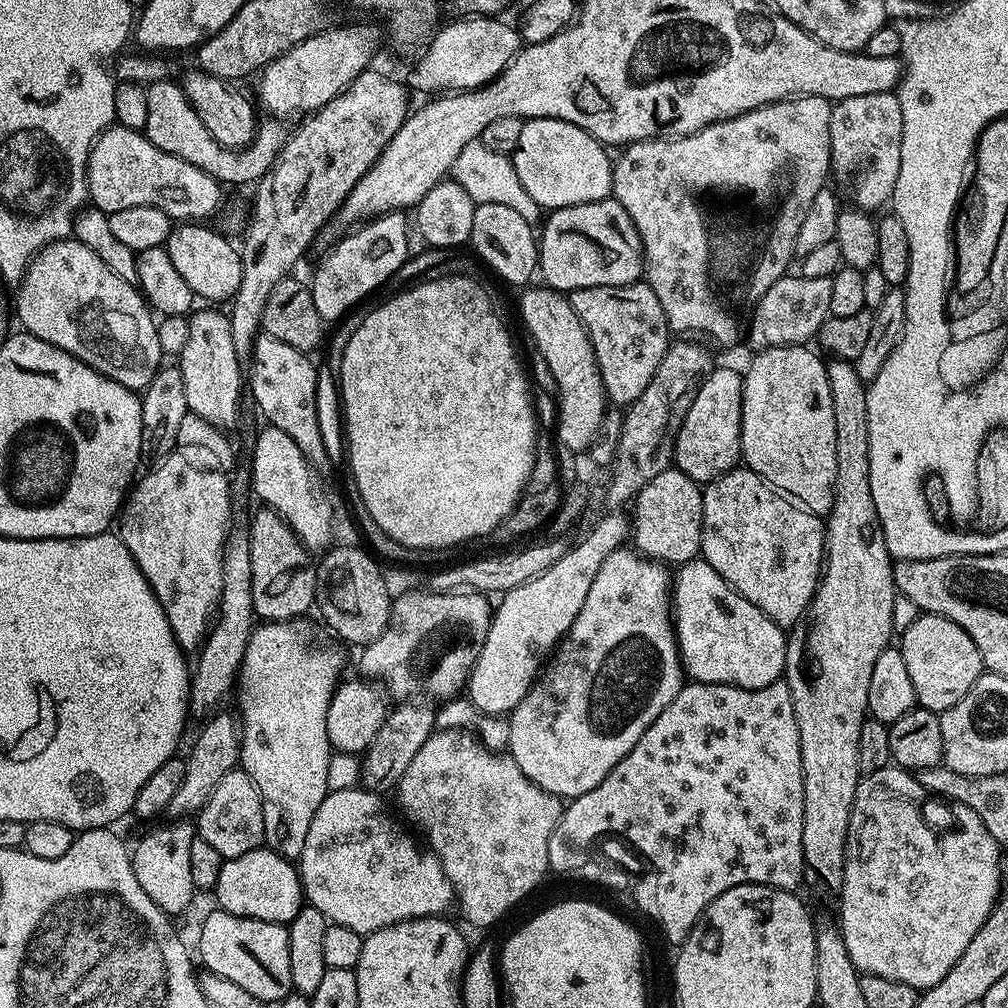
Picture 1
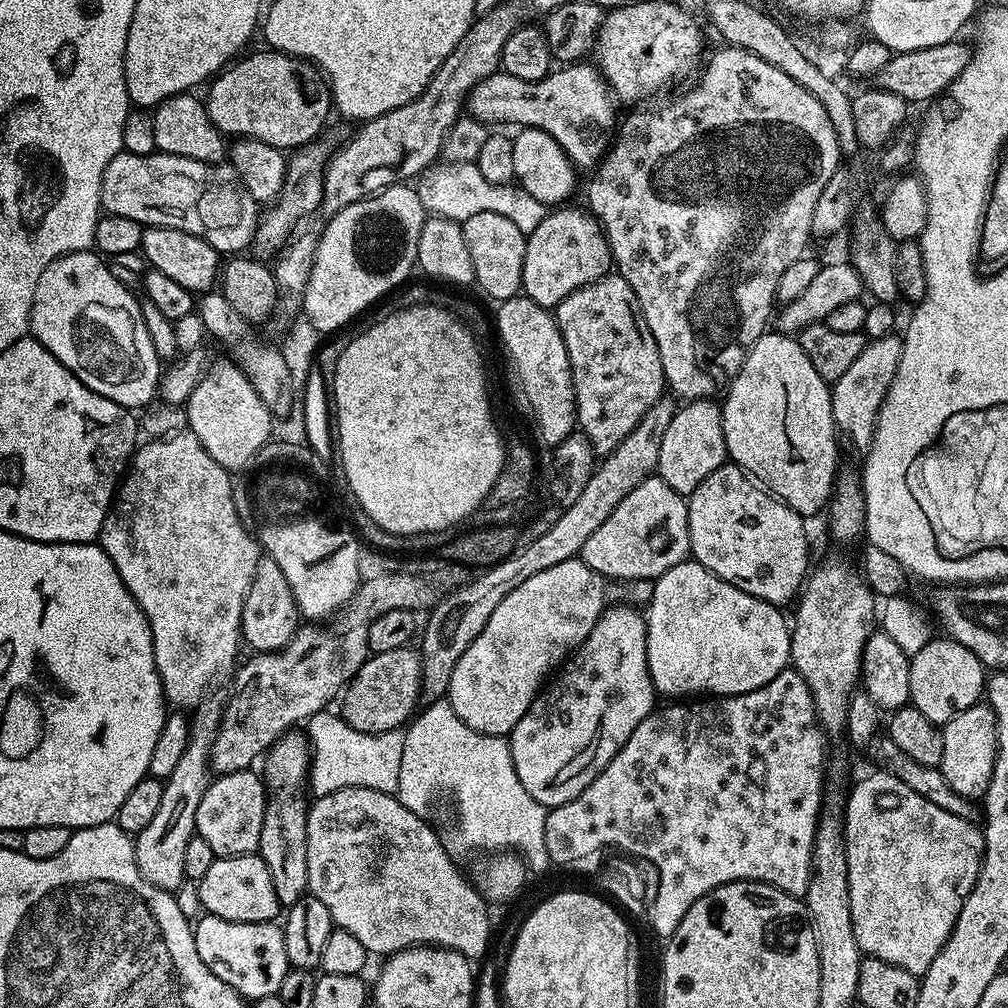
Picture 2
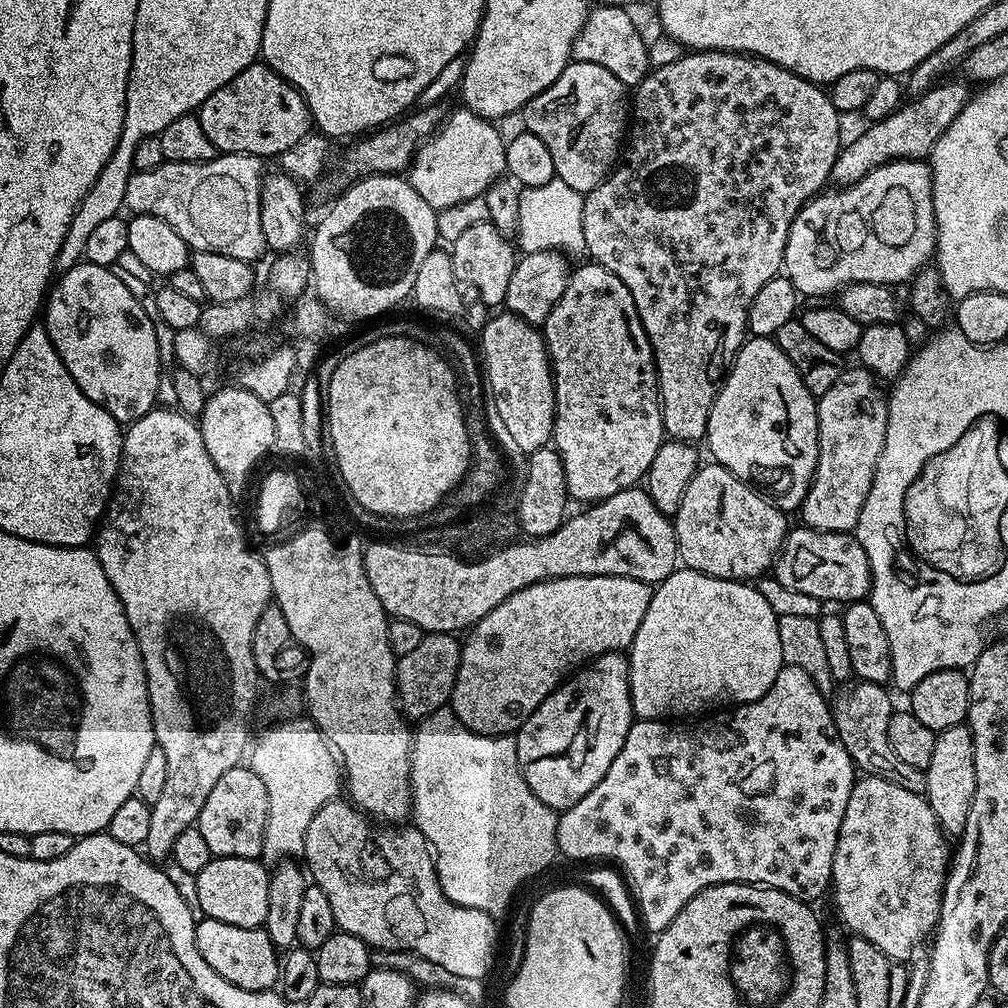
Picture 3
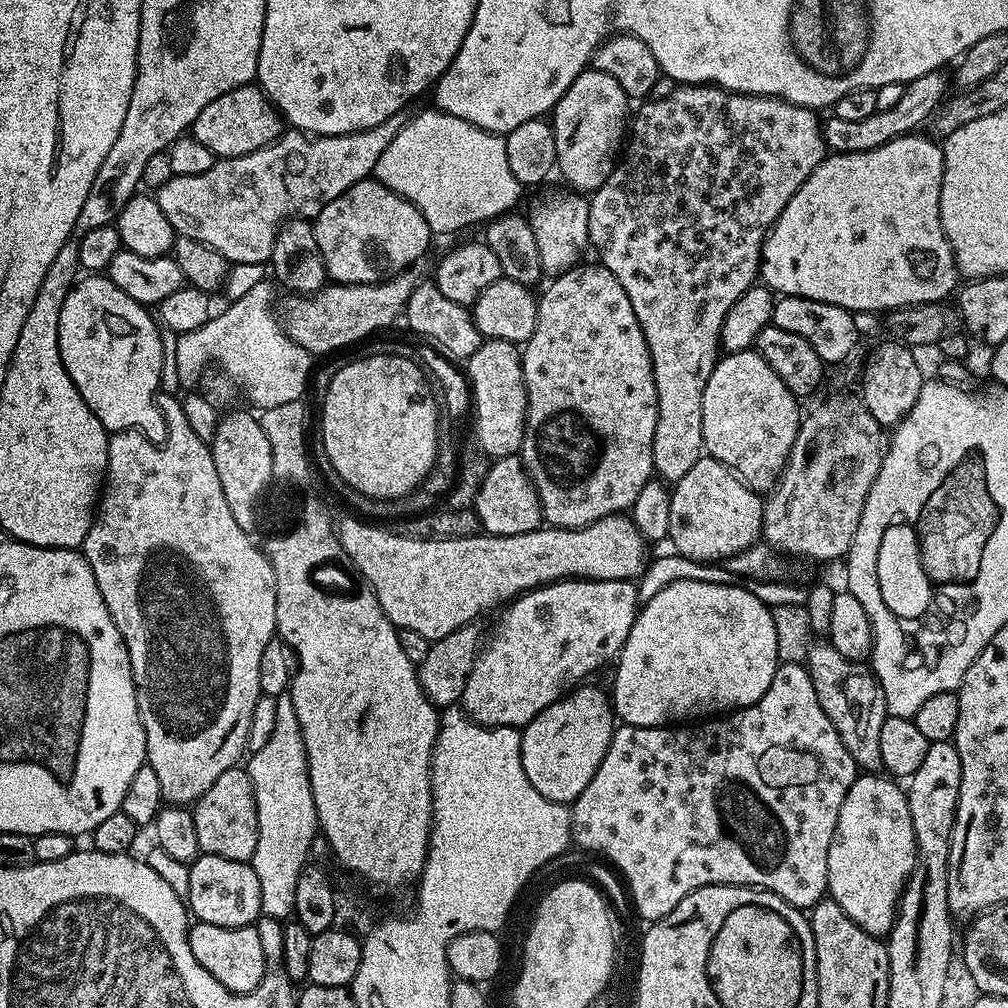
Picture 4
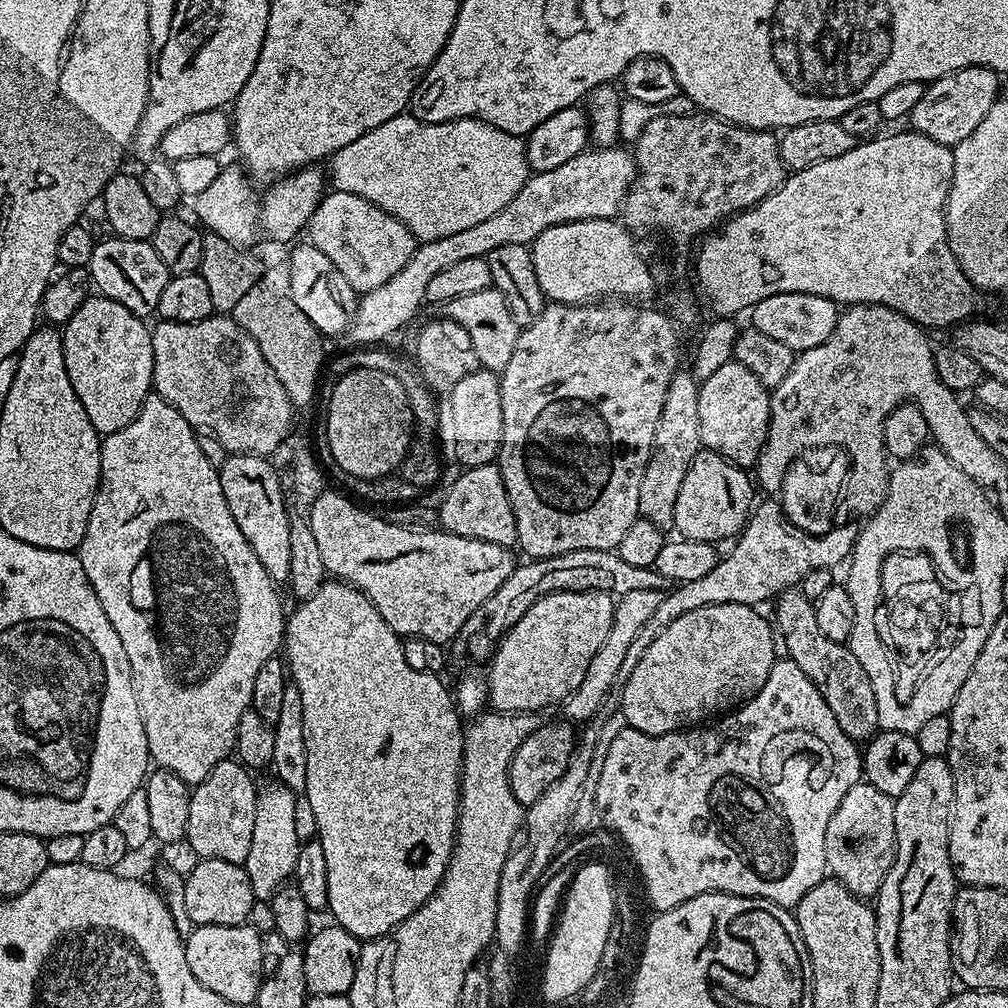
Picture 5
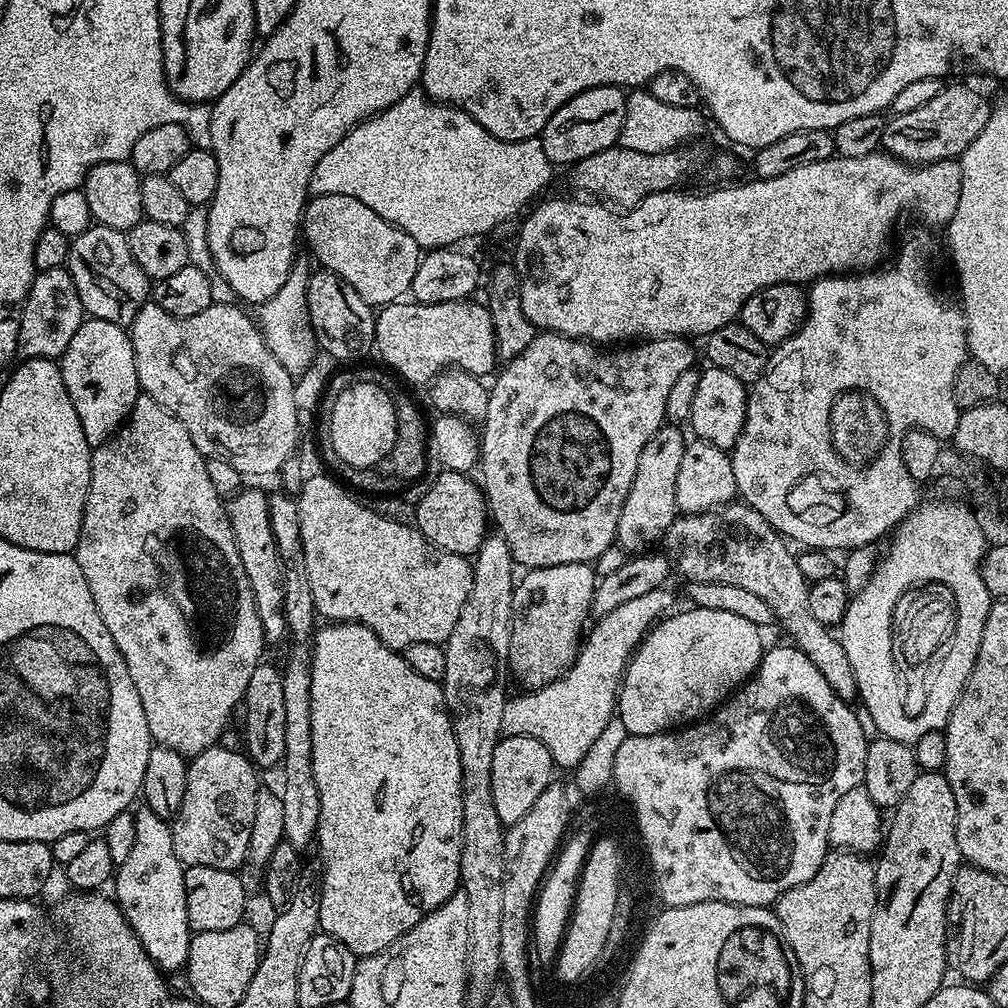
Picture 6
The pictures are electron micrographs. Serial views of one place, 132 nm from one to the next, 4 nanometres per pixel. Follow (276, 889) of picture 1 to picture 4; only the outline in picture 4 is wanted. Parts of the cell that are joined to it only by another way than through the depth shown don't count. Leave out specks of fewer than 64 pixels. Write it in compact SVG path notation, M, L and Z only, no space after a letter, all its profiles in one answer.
M201 854L192 861L187 872L186 907L199 923L246 928L255 925L256 919L261 919L262 890L259 889L258 875L251 863Z

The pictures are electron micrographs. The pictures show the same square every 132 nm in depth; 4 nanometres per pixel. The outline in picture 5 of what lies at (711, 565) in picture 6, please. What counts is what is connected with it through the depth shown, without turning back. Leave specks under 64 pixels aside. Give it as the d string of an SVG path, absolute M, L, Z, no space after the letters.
M785 590L775 597L776 620L774 628L782 641L787 659L794 661L802 669L802 674L818 686L818 694L826 698L826 706L830 706L834 718L838 718L838 726L846 735L857 742L867 742L876 735L880 728L878 722L878 698L874 698L874 686L870 678L866 678L866 670L862 670L862 662L854 658L847 644L830 642L822 629L818 627L816 606L807 600L799 590Z

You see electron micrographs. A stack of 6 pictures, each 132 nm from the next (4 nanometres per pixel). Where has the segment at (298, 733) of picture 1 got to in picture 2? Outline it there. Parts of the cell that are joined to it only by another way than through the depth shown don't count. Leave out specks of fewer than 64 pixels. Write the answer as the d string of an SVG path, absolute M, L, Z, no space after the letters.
M293 730L285 732L263 757L262 779L266 785L268 805L262 822L259 856L270 870L274 894L282 906L299 902L308 892L308 867L306 866L306 822L308 808L303 792L309 783L310 749L307 735Z

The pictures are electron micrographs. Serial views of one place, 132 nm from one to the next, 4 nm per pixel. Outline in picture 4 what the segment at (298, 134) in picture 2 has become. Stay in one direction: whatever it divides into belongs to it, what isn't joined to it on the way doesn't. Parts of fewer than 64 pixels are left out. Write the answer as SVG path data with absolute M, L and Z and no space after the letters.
M250 83L230 90L230 94L214 98L214 102L210 102L210 106L198 114L190 135L202 142L202 146L206 146L206 150L210 150L217 158L245 156L280 139L280 124L282 125L282 117L276 111L276 105L255 83Z

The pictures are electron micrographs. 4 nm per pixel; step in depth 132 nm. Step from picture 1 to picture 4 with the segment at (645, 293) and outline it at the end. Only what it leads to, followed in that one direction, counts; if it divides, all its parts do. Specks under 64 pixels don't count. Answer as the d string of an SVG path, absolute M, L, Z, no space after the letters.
M599 262L584 263L577 263L575 268L561 272L544 293L539 293L534 334L530 334L527 344L523 345L520 361L524 371L524 437L518 455L536 488L543 523L553 528L585 528L607 516L627 513L642 486L646 486L646 482L654 476L652 447L658 422L658 390L654 386L650 350L646 346L642 326L638 326L638 318L634 318L634 306L630 306L630 298L626 298L626 290L622 290L618 278L614 278L614 274L610 274L610 270Z

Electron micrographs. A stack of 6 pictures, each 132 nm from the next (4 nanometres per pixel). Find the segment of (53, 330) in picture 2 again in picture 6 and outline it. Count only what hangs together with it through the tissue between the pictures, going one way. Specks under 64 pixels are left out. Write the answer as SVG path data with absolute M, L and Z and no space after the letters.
M85 319L70 338L70 344L58 363L70 402L74 402L74 410L78 410L78 422L82 422L86 442L92 449L105 444L120 431L132 413L134 402L142 394L131 335L114 322Z

